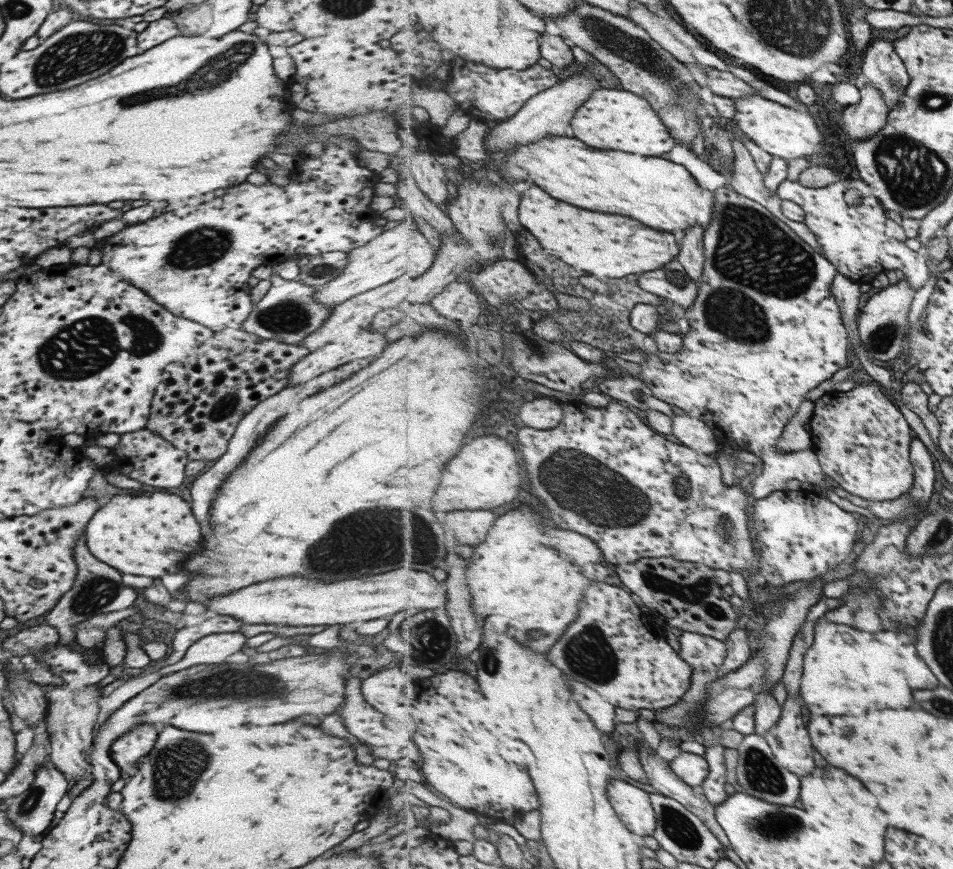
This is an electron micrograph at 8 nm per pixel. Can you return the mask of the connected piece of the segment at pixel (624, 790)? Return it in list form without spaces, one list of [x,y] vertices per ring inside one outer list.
[[[614,779],[607,789],[607,798],[613,804],[623,824],[639,836],[654,836],[657,816],[649,798],[651,790],[631,780]]]

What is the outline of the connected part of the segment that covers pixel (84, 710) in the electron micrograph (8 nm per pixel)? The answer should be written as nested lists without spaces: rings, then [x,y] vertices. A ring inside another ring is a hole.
[[[101,684],[97,686],[81,686],[81,688],[59,688],[56,685],[47,685],[42,687],[46,700],[46,715],[44,716],[45,730],[48,734],[48,758],[52,766],[59,769],[63,774],[71,776],[75,782],[81,780],[87,774],[91,764],[87,762],[87,756],[92,746],[91,730],[95,724],[99,704],[97,700],[101,698]]]

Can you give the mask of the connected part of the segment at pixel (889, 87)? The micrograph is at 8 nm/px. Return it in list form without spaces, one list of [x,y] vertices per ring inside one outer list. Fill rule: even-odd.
[[[877,39],[866,48],[862,72],[869,82],[883,91],[885,104],[892,109],[901,104],[901,97],[912,79],[894,43],[885,39]]]

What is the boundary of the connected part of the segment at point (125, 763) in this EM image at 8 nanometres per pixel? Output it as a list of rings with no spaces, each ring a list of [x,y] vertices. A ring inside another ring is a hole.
[[[141,723],[115,738],[109,745],[112,761],[120,768],[131,768],[151,750],[157,732],[152,724]]]

